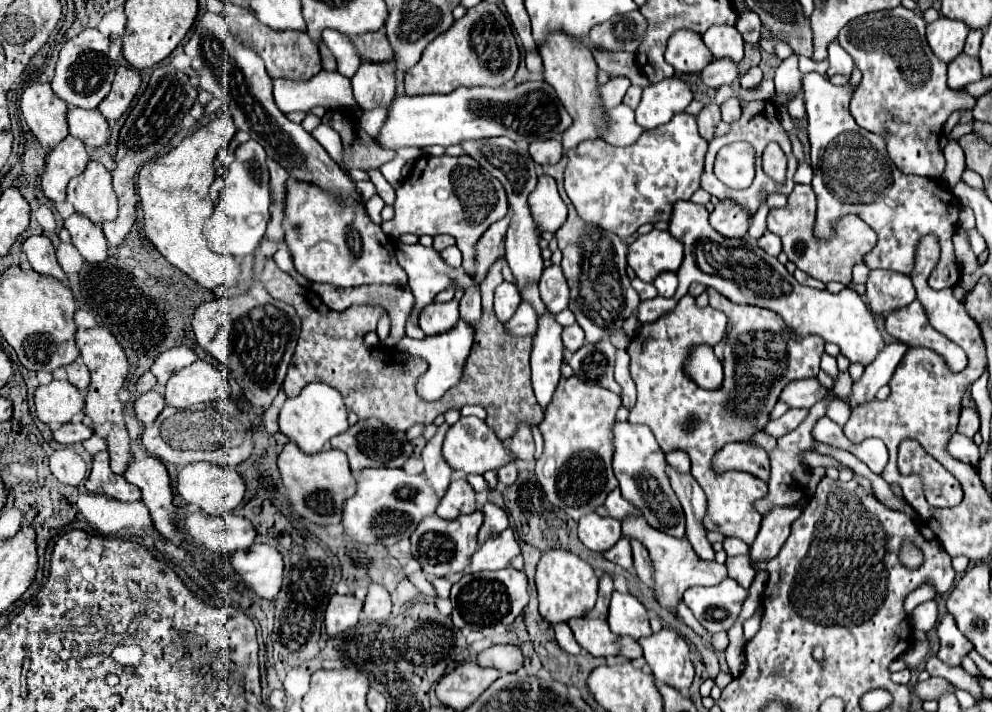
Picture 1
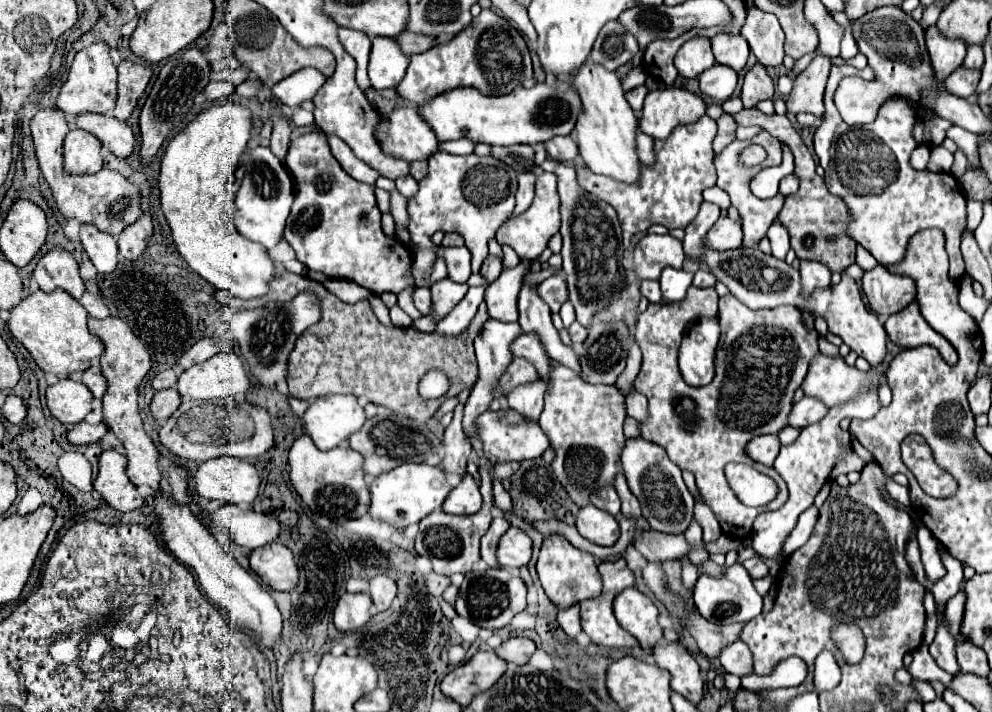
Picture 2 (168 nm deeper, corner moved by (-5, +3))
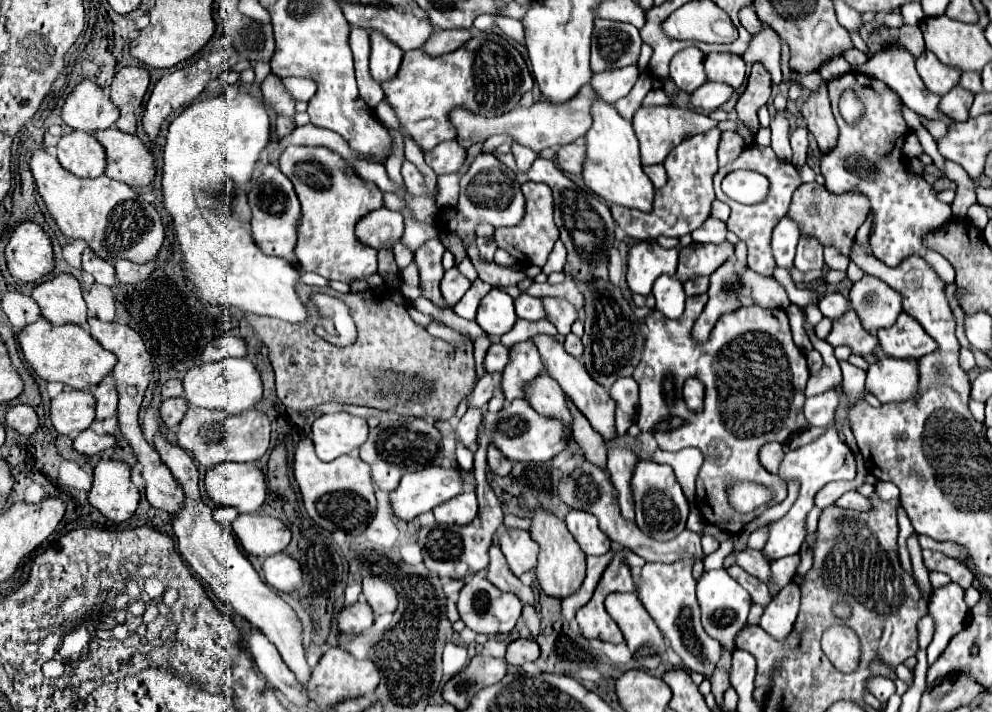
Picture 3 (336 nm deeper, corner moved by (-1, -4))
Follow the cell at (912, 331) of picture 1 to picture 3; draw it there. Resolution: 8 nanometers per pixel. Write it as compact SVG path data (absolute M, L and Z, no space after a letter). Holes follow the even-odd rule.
M901 313L893 327L879 329L879 345L889 357L919 359L937 349L937 343L907 313Z

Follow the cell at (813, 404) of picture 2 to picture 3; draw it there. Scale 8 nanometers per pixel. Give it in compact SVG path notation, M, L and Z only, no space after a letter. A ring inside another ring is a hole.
M835 389L819 393L815 397L809 397L805 401L803 413L809 421L809 425L815 427L825 427L827 423L831 423L835 419L835 407L839 405L839 395Z

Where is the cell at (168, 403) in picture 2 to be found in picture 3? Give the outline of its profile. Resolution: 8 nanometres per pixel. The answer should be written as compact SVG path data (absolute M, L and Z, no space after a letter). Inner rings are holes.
M183 397L165 399L165 401L161 403L161 419L163 419L163 423L165 423L169 429L177 427L177 425L181 423L181 419L183 419L185 413L187 413L187 399L183 399Z

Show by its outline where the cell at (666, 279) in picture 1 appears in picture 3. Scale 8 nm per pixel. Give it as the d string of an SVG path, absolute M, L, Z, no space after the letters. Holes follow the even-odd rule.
M661 275L653 285L653 295L657 299L657 311L669 319L679 319L685 309L685 291L677 277Z

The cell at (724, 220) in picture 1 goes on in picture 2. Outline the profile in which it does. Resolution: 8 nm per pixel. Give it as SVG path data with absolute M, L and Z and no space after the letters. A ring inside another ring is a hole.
M721 216L715 226L707 232L707 246L715 250L729 250L729 248L739 248L743 240L741 224L729 216Z

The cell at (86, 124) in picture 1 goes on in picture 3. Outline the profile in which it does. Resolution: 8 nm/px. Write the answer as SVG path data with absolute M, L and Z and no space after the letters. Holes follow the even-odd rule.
M111 127L97 131L95 137L107 151L107 177L129 187L149 187L153 183L157 173L153 155L137 135Z

